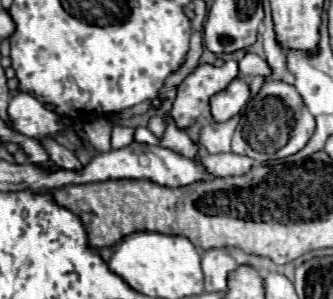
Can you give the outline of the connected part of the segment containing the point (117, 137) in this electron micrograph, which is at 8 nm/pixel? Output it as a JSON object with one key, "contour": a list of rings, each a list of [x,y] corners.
{"contour":[[[113,123],[113,129],[111,129],[111,147],[113,147],[113,149],[127,147],[127,145],[133,141],[133,133],[135,133],[133,127]]]}

